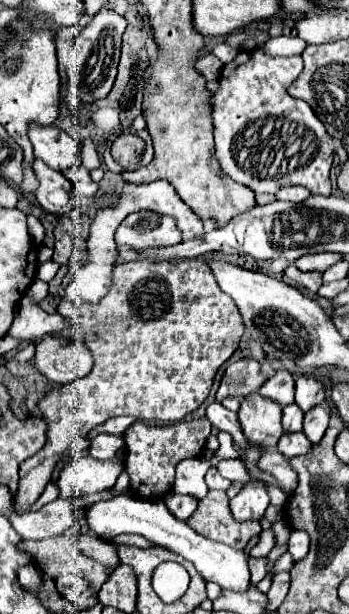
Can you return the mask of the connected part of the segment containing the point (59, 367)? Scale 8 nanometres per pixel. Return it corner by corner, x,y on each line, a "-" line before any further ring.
42,338
36,342
32,364
50,382
68,384
92,370
92,356
86,352
84,344
66,344
66,340

